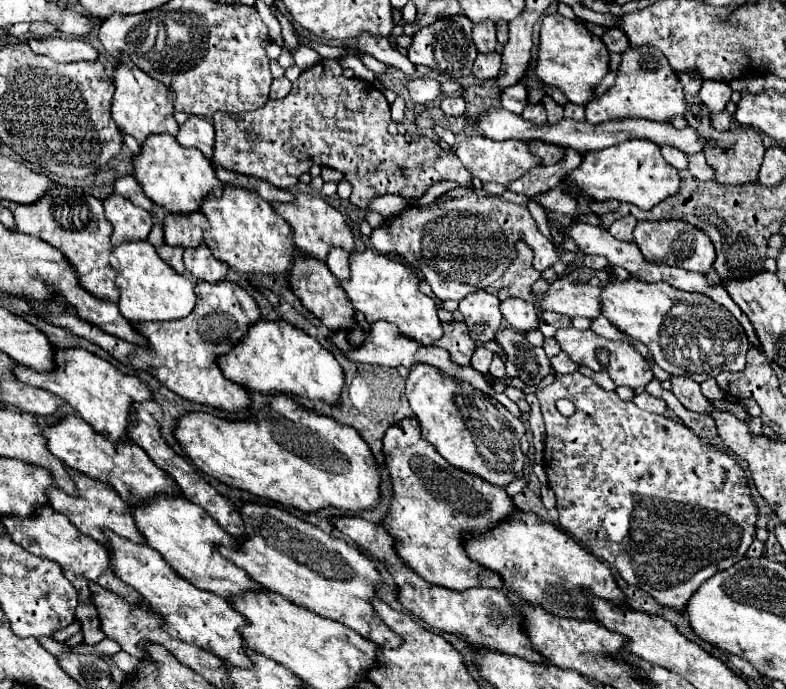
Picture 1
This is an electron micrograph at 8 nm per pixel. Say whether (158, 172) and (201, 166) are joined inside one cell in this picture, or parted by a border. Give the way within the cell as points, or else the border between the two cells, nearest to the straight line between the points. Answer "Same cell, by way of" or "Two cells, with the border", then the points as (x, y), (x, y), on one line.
Same cell, by way of (156, 170)

